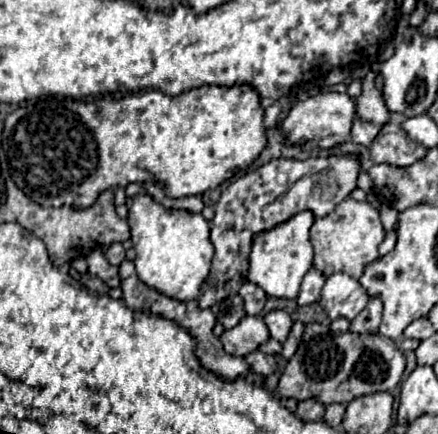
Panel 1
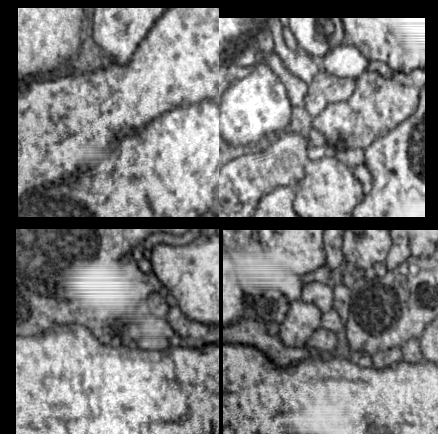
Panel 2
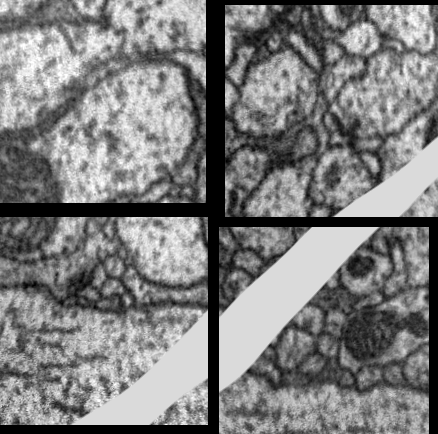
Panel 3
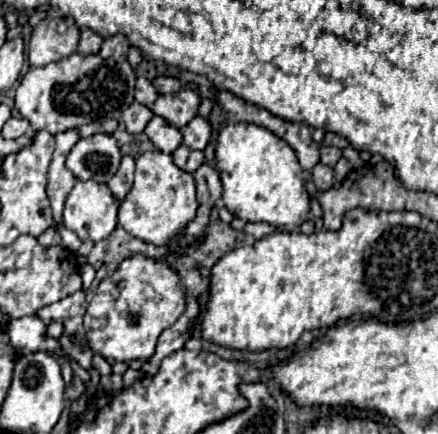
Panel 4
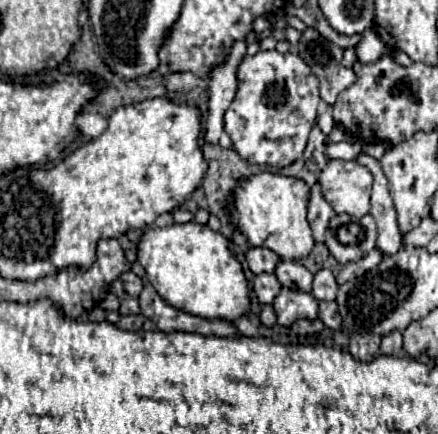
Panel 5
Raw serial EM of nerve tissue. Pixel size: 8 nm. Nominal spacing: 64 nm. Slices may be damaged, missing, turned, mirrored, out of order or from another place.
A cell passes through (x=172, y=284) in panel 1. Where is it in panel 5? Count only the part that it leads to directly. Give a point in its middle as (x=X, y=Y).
(x=192, y=267)

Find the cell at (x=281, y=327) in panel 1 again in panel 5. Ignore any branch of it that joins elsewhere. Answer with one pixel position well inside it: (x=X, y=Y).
(x=297, y=277)

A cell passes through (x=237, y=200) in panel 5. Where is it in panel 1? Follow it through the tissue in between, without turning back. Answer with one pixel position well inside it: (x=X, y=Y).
(x=279, y=259)

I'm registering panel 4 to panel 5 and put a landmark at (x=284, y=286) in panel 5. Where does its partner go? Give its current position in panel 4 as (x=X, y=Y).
(x=176, y=133)

